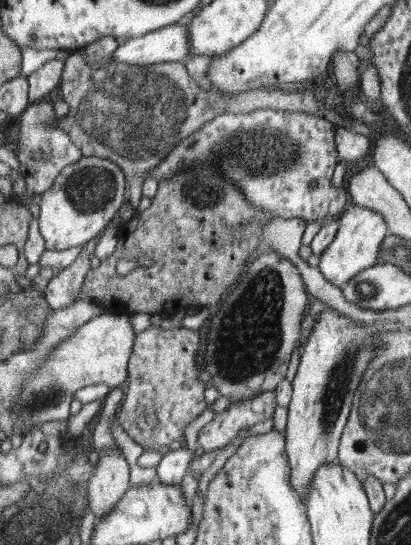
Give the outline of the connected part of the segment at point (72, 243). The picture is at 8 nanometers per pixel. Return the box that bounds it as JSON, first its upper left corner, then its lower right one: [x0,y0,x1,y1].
[37,157,124,251]

